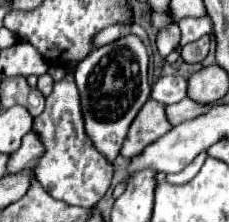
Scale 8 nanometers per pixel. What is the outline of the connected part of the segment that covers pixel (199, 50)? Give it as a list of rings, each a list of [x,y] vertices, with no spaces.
[[[205,35],[205,37],[201,37],[201,39],[193,41],[193,43],[187,43],[187,45],[181,49],[181,57],[183,57],[183,61],[187,61],[187,63],[201,63],[201,61],[207,57],[209,47],[211,47],[211,37]]]

